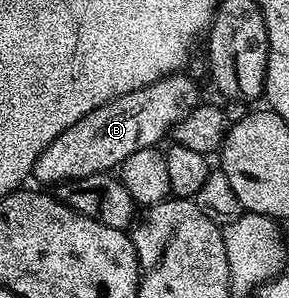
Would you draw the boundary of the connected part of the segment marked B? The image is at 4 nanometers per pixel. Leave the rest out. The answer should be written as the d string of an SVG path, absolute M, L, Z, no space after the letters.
M186 73L165 75L157 83L124 93L80 117L76 125L64 129L64 133L40 153L32 172L33 178L57 185L67 179L104 175L121 168L124 160L132 157L136 149L158 147L161 139L173 132L182 116L193 111L200 102L197 85L182 74Z

